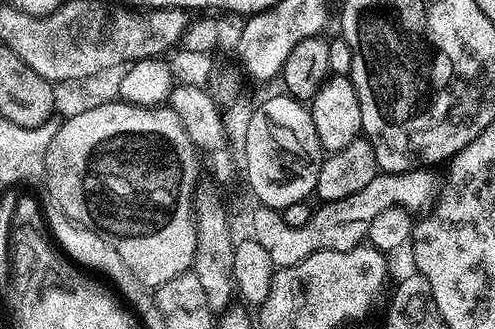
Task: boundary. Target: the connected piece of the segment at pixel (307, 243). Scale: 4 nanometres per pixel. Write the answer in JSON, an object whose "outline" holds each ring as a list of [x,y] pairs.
{"outline":[[[427,168],[406,170],[403,174],[380,172],[376,178],[369,180],[366,188],[361,188],[361,192],[345,196],[345,200],[323,202],[320,210],[319,207],[312,209],[311,219],[309,224],[305,224],[305,228],[289,228],[280,211],[274,210],[271,206],[256,205],[256,210],[251,214],[249,237],[257,240],[257,244],[262,244],[269,251],[276,268],[301,264],[301,260],[313,256],[313,252],[352,250],[366,239],[369,224],[373,224],[373,220],[377,220],[381,212],[393,206],[402,206],[403,209],[412,212],[418,212],[423,205],[426,207],[437,194],[437,178],[435,182],[431,174],[434,173]]]}

